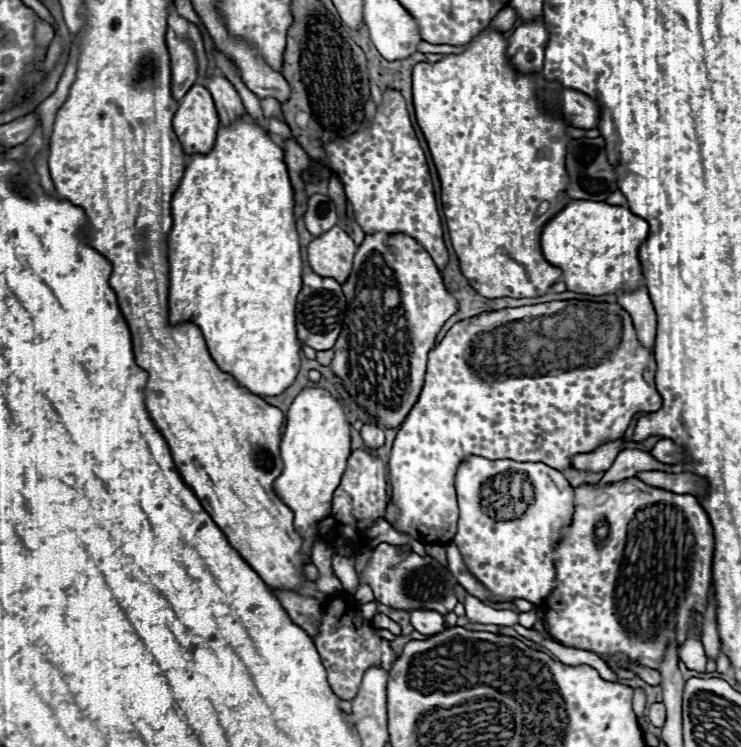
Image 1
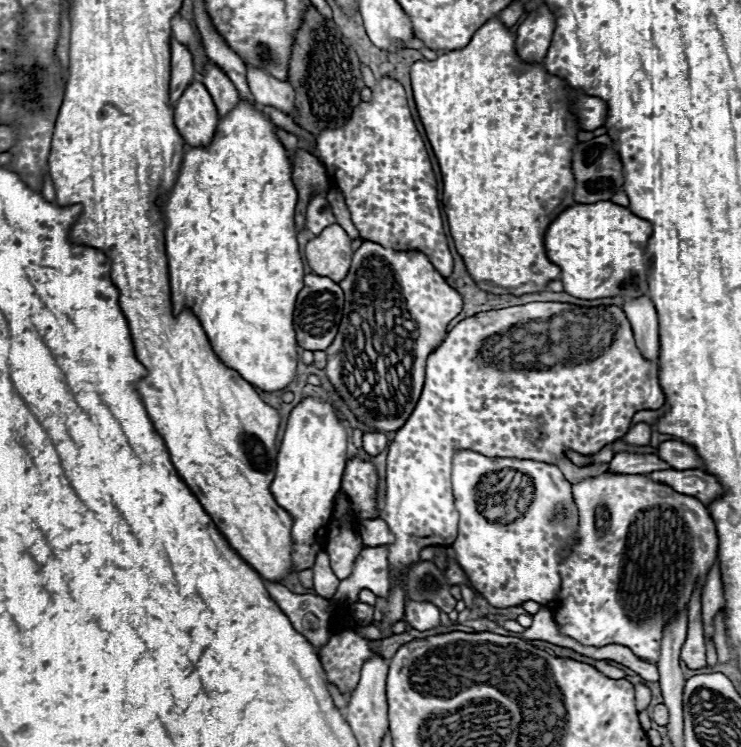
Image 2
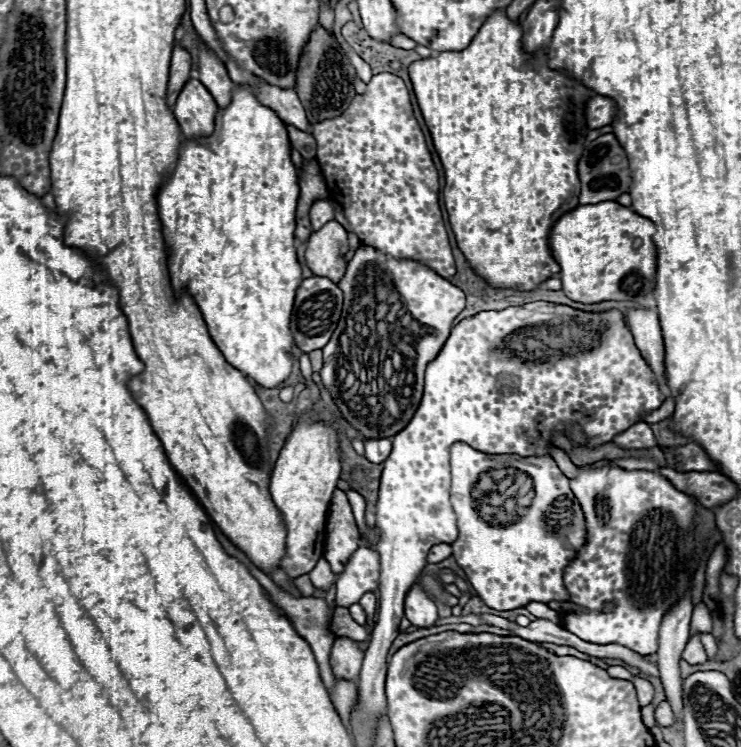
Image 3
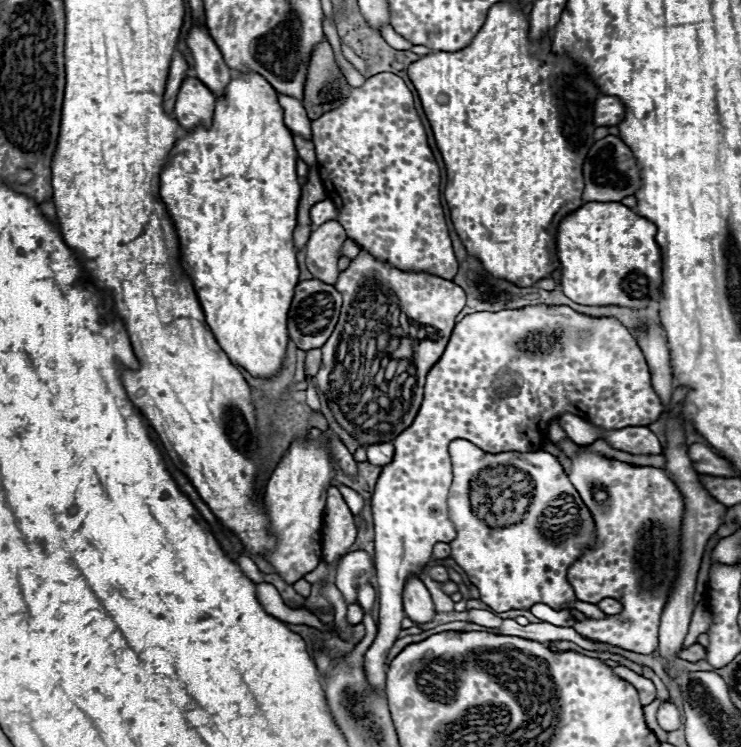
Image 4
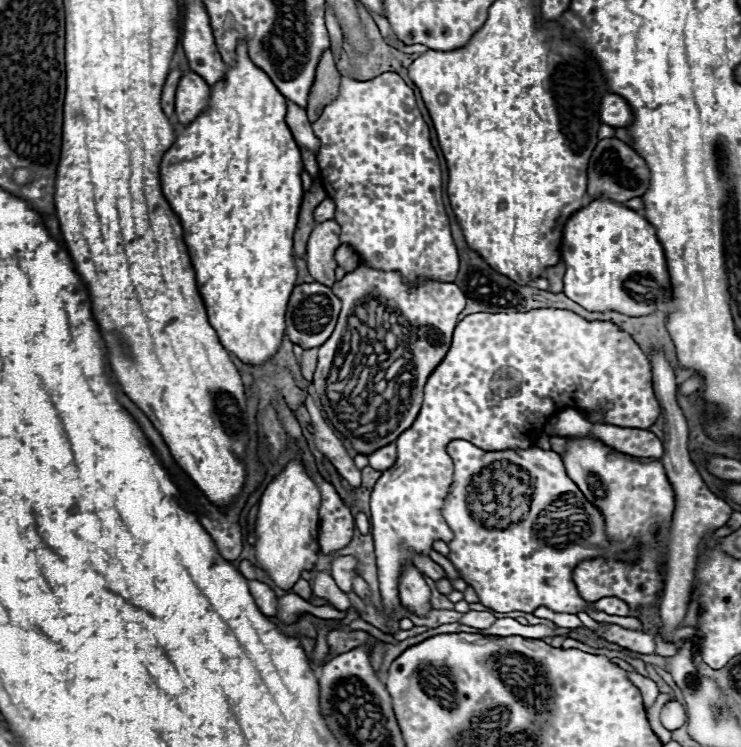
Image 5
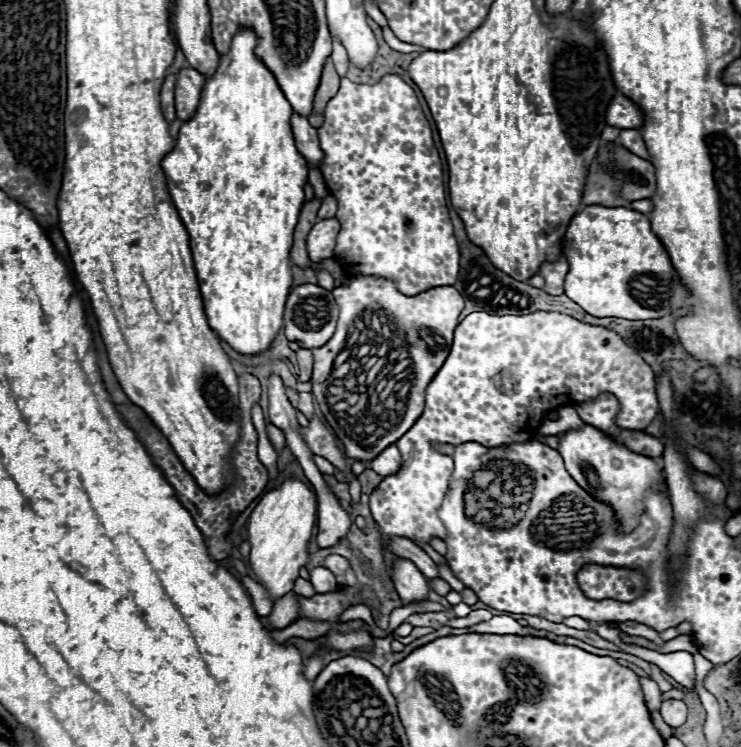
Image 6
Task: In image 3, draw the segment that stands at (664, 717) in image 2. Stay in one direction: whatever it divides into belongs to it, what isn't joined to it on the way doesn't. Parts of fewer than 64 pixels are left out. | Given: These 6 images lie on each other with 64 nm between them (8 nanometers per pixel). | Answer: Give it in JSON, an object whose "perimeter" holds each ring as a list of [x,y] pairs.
{"perimeter":[[[660,702],[658,704],[658,708],[656,708],[656,722],[658,722],[660,728],[674,726],[676,720],[674,720],[674,712],[672,712],[672,708],[670,708],[668,702]]]}

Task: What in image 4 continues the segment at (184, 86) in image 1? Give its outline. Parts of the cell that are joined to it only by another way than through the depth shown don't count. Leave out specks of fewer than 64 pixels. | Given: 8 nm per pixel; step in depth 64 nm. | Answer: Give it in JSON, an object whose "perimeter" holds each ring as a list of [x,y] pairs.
{"perimeter":[[[178,54],[172,60],[170,74],[168,74],[168,82],[166,82],[166,92],[164,92],[164,110],[168,114],[172,114],[172,108],[174,108],[174,102],[176,102],[176,94],[180,90],[182,80],[186,78],[186,72],[188,72],[188,64],[184,62],[182,54]]]}

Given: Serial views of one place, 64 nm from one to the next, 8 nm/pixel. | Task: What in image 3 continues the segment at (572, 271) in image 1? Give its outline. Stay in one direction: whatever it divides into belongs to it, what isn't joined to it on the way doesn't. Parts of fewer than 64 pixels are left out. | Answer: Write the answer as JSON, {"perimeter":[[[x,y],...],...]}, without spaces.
{"perimeter":[[[598,202],[578,206],[564,214],[550,234],[550,246],[560,264],[560,280],[564,294],[582,304],[598,302],[636,302],[648,306],[652,302],[656,282],[656,246],[652,234],[656,226],[618,202]]]}

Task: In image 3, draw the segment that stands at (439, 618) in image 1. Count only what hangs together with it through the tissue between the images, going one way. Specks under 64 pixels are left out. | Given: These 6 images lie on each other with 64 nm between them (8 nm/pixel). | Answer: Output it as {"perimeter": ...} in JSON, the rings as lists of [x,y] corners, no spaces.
{"perimeter":[[[414,584],[408,590],[404,610],[406,610],[406,618],[418,628],[430,628],[438,620],[436,604],[426,596],[426,592],[418,584]]]}

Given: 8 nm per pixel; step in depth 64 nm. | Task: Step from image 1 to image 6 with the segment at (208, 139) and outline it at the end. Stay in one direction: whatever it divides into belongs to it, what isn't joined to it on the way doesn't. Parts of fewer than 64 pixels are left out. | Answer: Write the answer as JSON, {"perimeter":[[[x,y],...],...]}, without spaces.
{"perimeter":[[[182,68],[176,74],[176,116],[180,120],[188,120],[198,102],[200,102],[200,94],[202,94],[202,86],[204,86],[204,74],[200,74],[194,68]]]}

